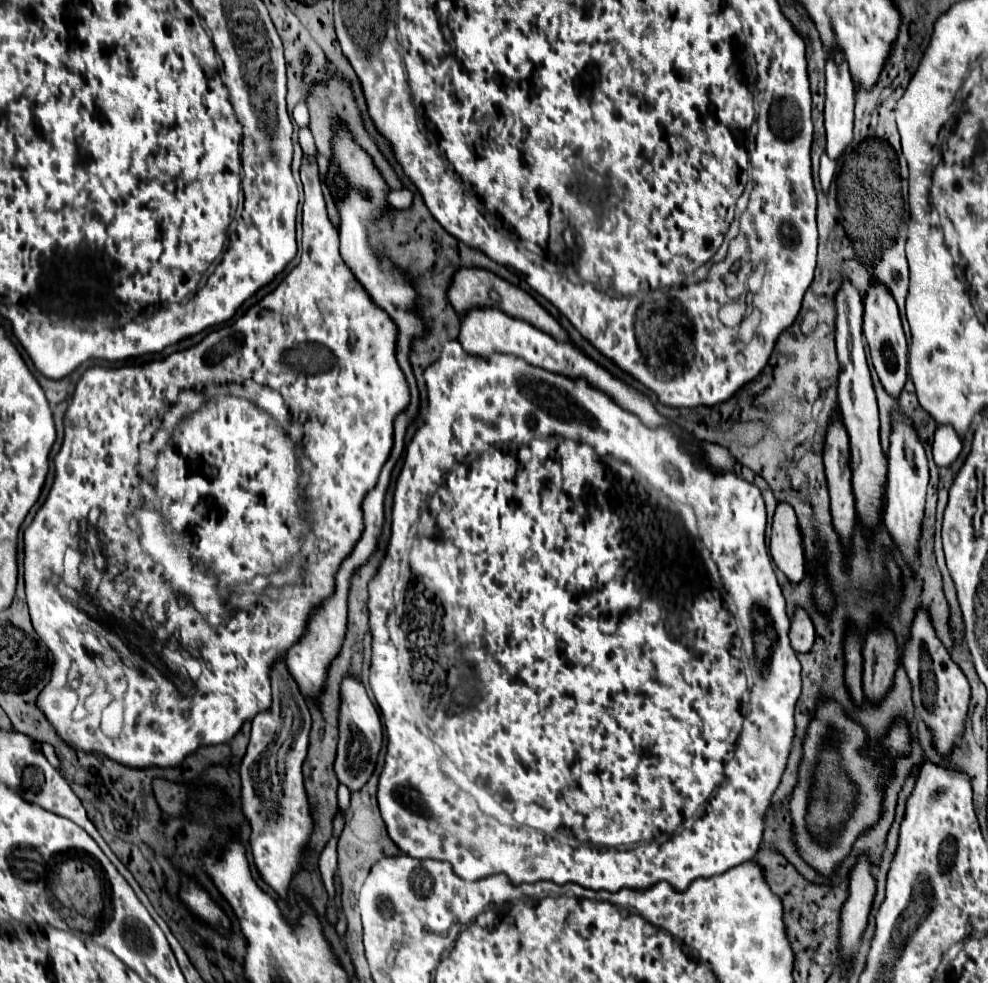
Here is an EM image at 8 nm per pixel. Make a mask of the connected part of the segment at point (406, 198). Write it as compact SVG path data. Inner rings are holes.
M404 188L402 191L391 191L388 194L387 201L392 208L402 210L410 208L413 203L413 193Z

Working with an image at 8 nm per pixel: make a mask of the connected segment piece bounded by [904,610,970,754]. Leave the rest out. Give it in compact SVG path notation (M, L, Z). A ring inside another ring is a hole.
M920 610L912 624L912 638L904 650L904 668L912 682L914 708L920 718L930 726L938 752L948 754L956 744L956 736L962 732L968 704L970 704L970 684L962 670L954 664L944 644L938 640L932 622L924 610Z

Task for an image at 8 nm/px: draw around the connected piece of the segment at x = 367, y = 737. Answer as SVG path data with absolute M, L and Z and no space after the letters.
M344 676L340 682L340 708L338 708L338 756L336 756L336 776L342 784L350 788L350 792L360 790L366 780L372 776L378 752L382 748L382 724L380 716L368 698L364 684L358 676Z

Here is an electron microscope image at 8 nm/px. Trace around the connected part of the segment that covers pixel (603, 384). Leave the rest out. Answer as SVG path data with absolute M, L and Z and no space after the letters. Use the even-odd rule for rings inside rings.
M472 310L472 314L464 314L460 318L460 336L458 336L458 340L460 340L462 348L468 354L474 354L474 356L488 358L494 352L514 354L514 356L524 358L532 366L538 366L538 368L544 368L544 370L550 370L550 372L556 372L556 374L562 374L562 376L568 376L568 378L584 376L596 388L600 388L602 392L616 398L616 402L620 406L624 406L624 410L636 414L644 424L648 424L648 426L670 424L666 418L662 418L654 410L652 402L644 394L636 392L634 388L630 388L624 382L610 376L602 366L598 366L588 356L584 356L576 346L572 346L568 342L556 342L552 336L544 334L542 330L536 330L532 324L528 324L524 320L508 318L508 314L500 314L500 310Z

